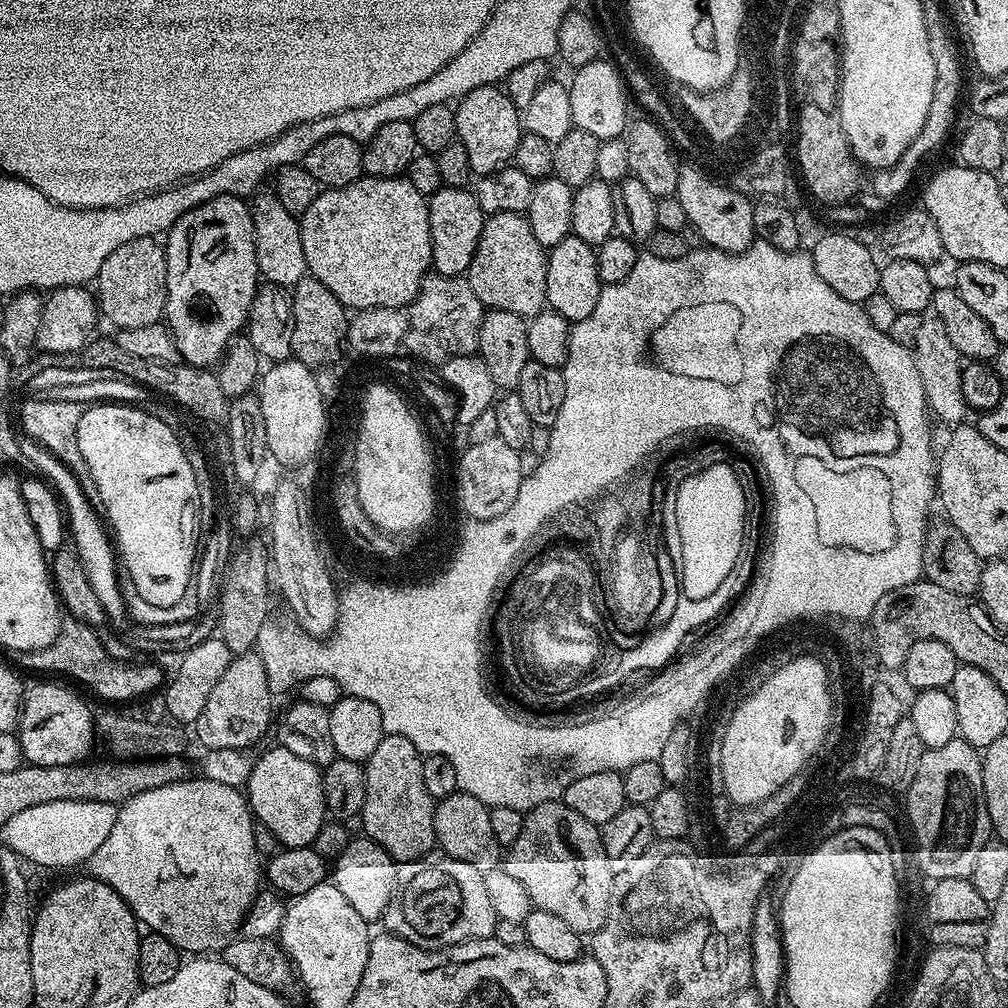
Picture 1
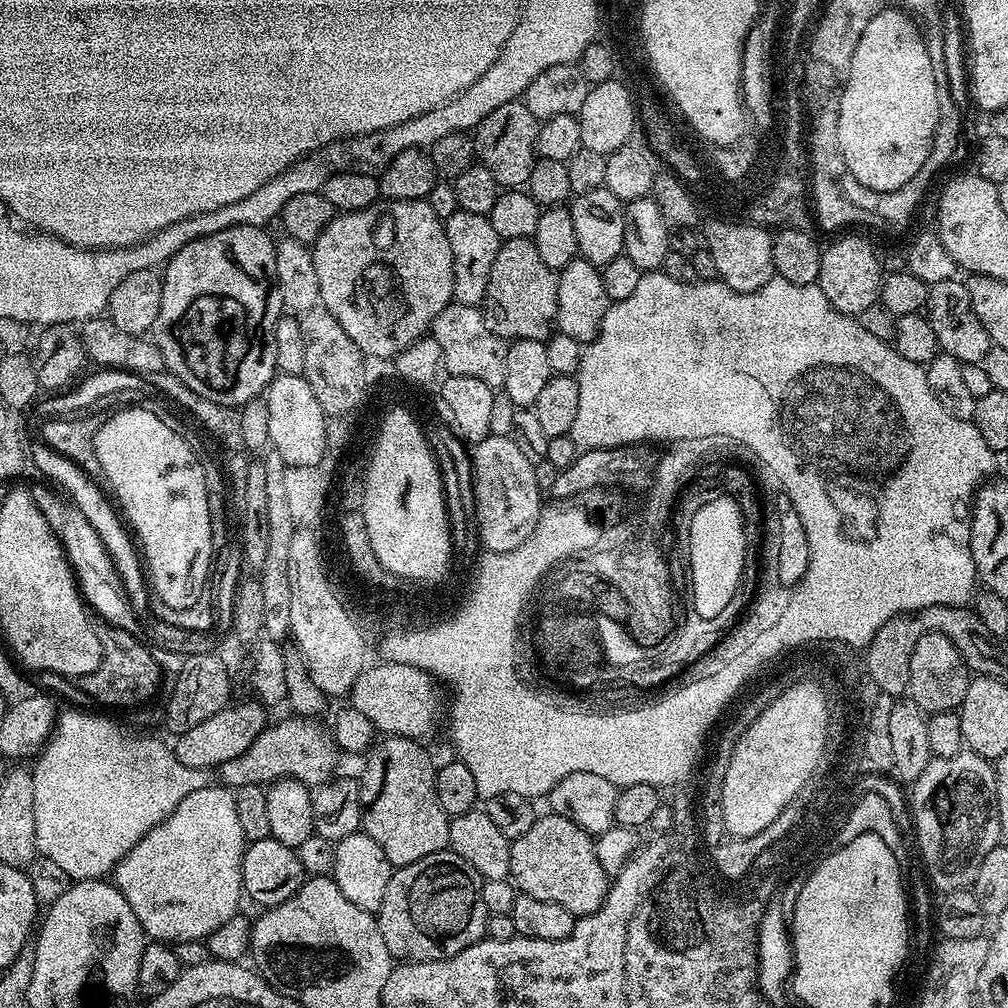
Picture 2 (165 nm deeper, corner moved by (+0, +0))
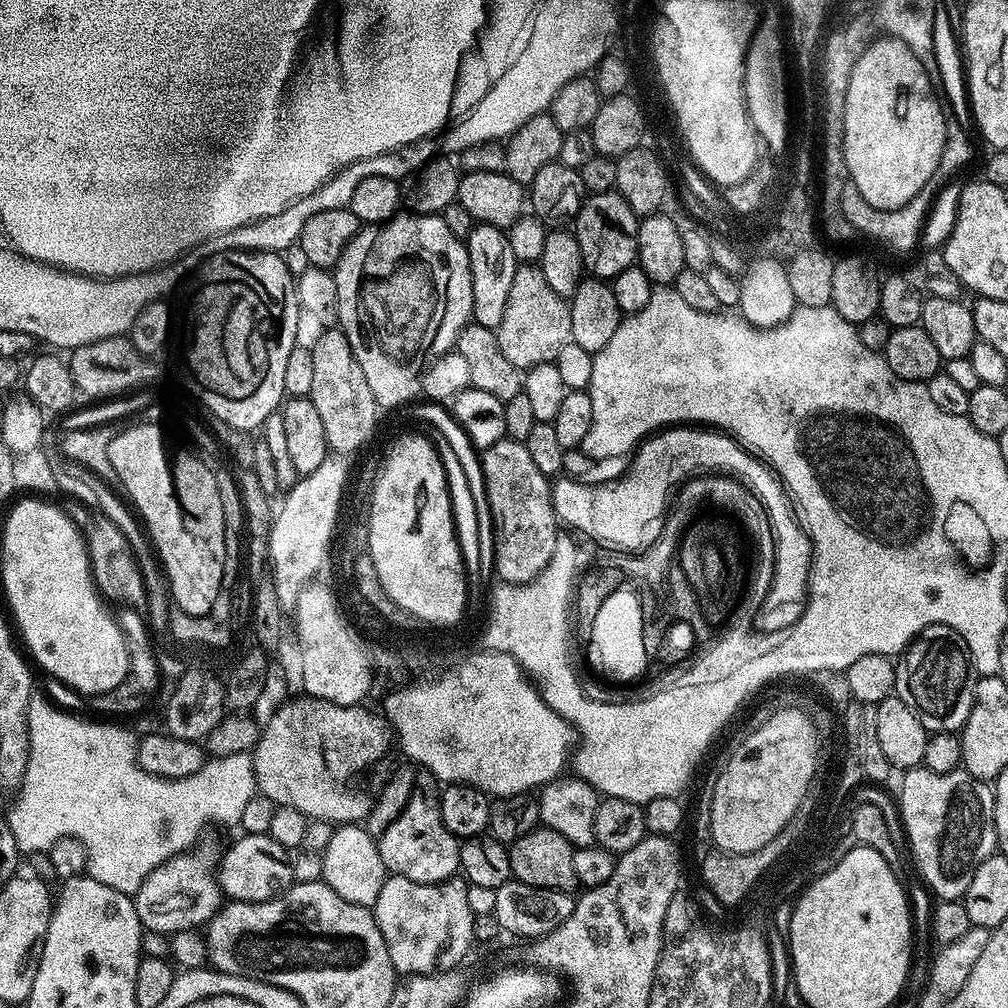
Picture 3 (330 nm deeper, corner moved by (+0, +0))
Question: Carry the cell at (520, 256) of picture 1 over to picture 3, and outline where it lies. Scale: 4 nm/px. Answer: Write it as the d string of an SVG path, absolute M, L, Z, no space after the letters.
M532 262L521 263L514 274L514 283L510 285L502 322L494 330L506 359L521 370L553 363L558 350L562 350L562 346L569 344L572 338L568 305L565 297L550 290L540 267Z

